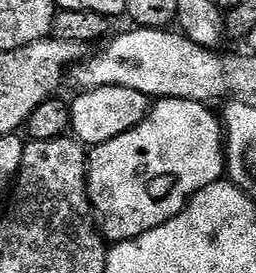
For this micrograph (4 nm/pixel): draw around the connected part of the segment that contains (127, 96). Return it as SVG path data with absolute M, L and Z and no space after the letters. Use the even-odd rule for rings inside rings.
M99 87L87 89L76 94L73 101L73 113L65 101L60 101L60 96L54 95L48 101L39 103L35 111L31 111L27 122L27 135L29 141L46 141L59 139L66 136L71 130L72 136L86 147L102 145L127 131L131 131L150 111L150 98L139 91L131 91L131 87Z

